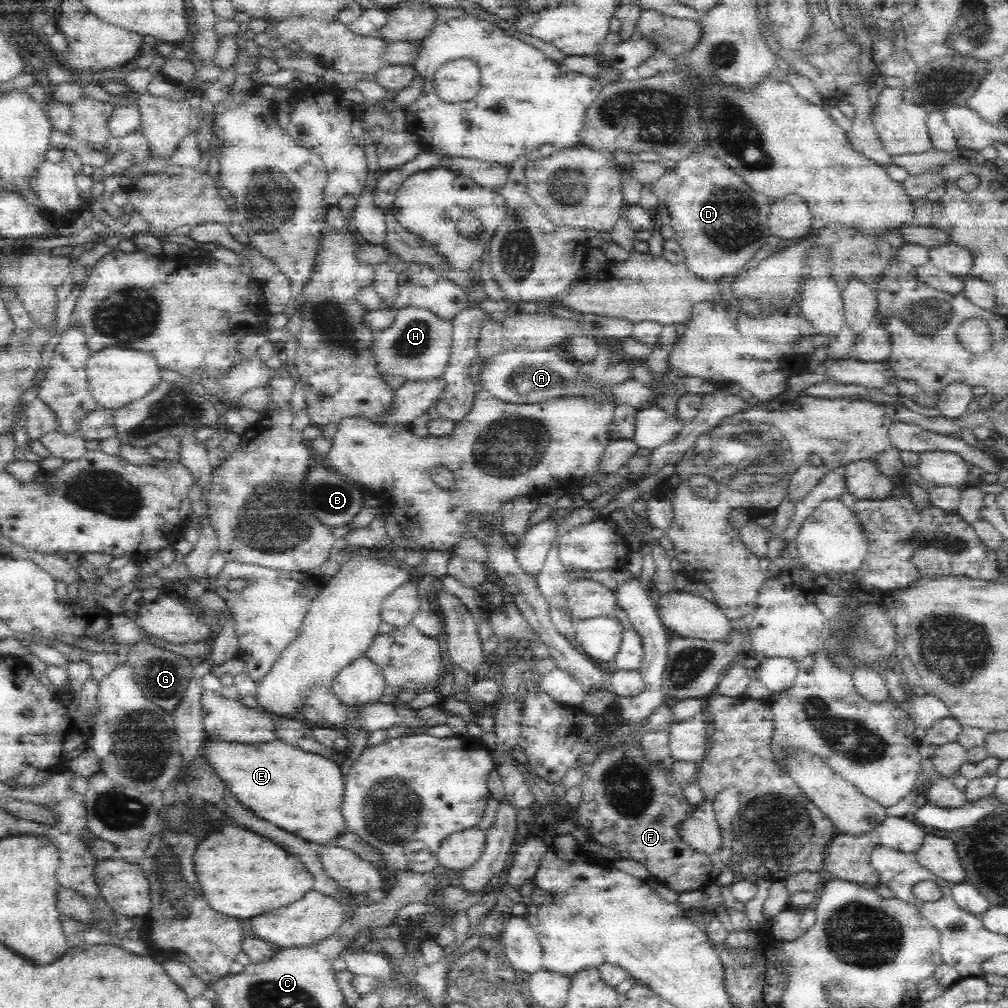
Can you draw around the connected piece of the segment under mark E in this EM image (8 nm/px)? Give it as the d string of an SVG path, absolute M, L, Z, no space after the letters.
M210 739L201 752L234 798L258 818L296 834L316 848L346 834L340 811L345 780L335 759L306 752L280 739L265 743Z

